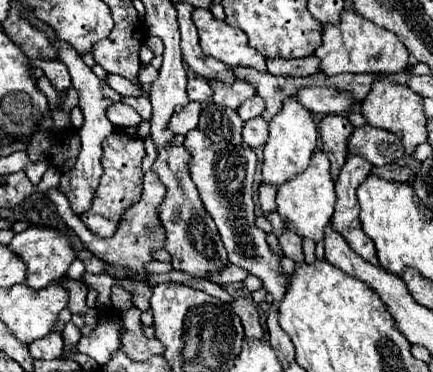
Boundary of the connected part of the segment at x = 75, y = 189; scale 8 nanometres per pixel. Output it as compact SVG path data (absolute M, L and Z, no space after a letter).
M63 42L63 46L59 46L59 60L67 66L69 74L71 74L71 82L73 82L73 88L77 90L77 96L79 96L79 108L85 116L85 122L83 126L79 128L79 138L81 138L81 152L77 156L77 162L71 170L63 172L61 174L61 182L59 182L59 190L69 198L71 202L71 208L75 214L83 214L89 206L91 206L91 200L93 200L93 194L99 186L99 178L103 174L103 168L101 168L101 144L107 136L113 134L113 124L107 120L105 116L105 110L107 106L115 104L121 100L121 96L111 90L103 80L99 80L91 68L79 58L79 54L75 54L75 50L71 50L71 46L67 46L67 42Z

